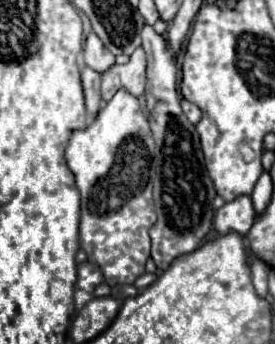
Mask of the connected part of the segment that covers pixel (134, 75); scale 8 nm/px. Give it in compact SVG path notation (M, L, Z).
M136 48L126 64L114 64L114 68L102 74L102 98L110 100L118 88L126 88L134 96L142 96L146 86L146 56L142 48Z

